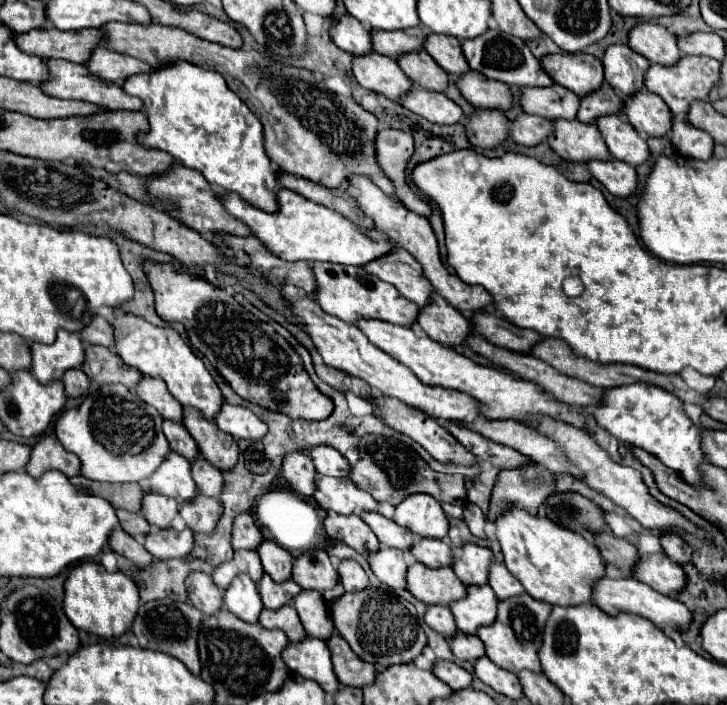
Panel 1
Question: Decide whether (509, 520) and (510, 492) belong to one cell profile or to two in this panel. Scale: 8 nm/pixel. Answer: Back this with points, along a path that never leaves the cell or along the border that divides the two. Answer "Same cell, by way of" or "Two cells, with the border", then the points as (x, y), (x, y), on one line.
Two cells, with the border (492, 521), (497, 516), (500, 516), (501, 512), (510, 505), (523, 508), (523, 510), (527, 510), (531, 514), (538, 514)

